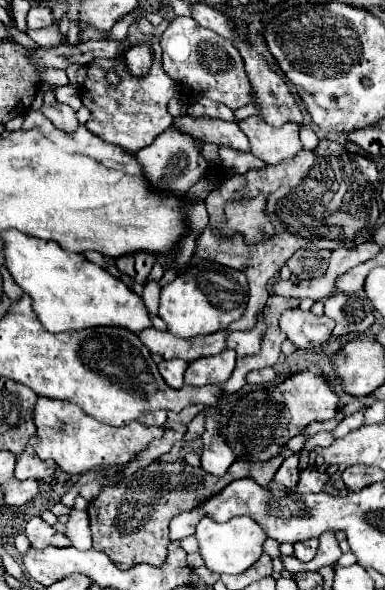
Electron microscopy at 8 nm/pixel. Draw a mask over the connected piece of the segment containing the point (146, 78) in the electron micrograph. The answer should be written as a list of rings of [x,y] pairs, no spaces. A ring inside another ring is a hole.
[[[156,37],[153,38],[151,48],[155,61],[147,75],[143,75],[143,77],[129,75],[125,69],[125,63],[123,63],[125,55],[119,55],[117,59],[121,63],[115,65],[115,71],[119,73],[119,83],[111,85],[107,81],[107,71],[101,69],[99,65],[91,63],[91,65],[87,65],[87,77],[85,77],[85,83],[81,85],[81,101],[91,111],[91,117],[85,123],[85,127],[91,133],[105,139],[107,143],[115,143],[129,153],[137,153],[139,149],[151,145],[157,135],[161,135],[165,129],[173,127],[173,117],[167,111],[167,101],[169,101],[169,97],[175,97],[179,93],[179,87],[175,81],[169,79],[169,75],[161,67],[162,49]],[[95,107],[101,107],[103,117],[95,117],[95,111],[97,111]]]

